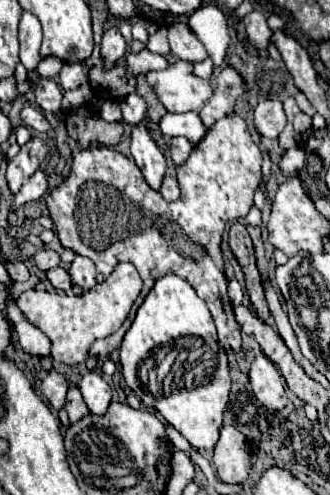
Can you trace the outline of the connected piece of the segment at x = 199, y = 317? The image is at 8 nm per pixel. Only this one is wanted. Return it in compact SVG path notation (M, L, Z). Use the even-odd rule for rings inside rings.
M171 273L153 285L137 309L119 353L123 377L131 391L147 407L159 411L193 449L213 451L229 401L229 363L225 349L217 341L217 329L207 303L187 281L183 281L183 277ZM169 371L171 377L167 377Z

